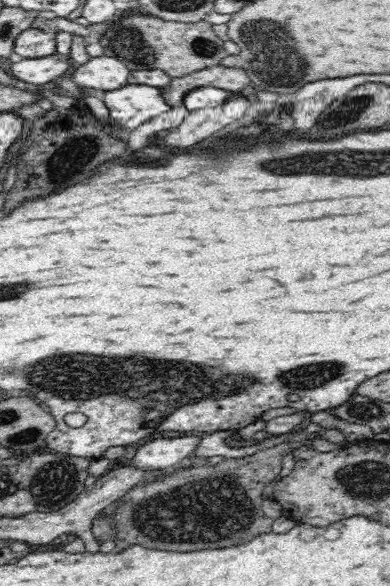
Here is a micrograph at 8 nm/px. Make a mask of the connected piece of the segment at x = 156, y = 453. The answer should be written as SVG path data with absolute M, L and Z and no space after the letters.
M185 434L183 436L159 437L154 440L150 440L146 442L145 445L138 448L131 463L139 469L166 469L174 467L175 465L185 461L186 457L193 455L201 441L201 438L201 436L193 434L186 436Z

